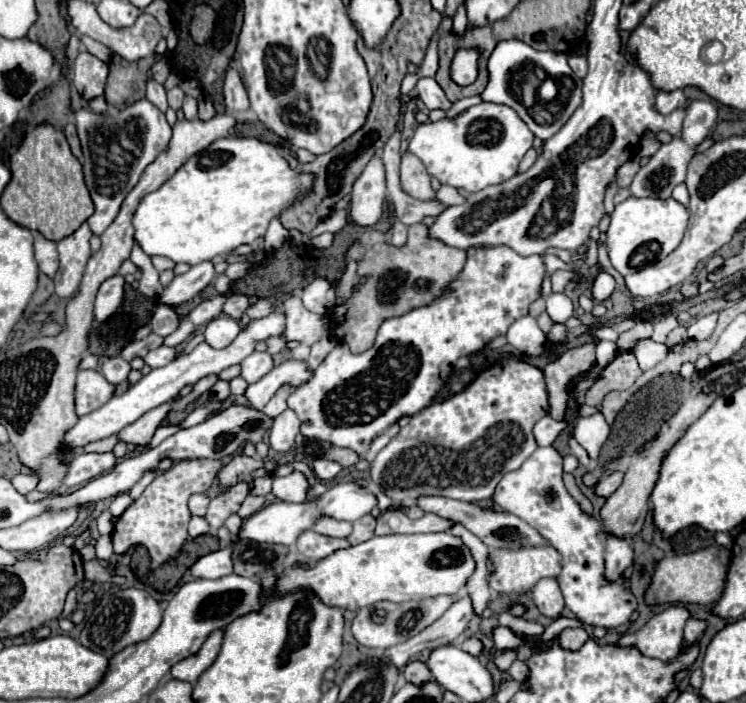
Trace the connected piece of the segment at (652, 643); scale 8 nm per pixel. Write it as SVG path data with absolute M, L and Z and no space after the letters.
M667 607L657 613L643 629L627 635L627 643L637 647L647 657L671 661L683 643L683 627L689 619L685 607Z

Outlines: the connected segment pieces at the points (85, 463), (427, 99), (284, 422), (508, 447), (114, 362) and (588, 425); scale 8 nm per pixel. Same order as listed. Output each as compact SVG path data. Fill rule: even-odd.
M81 453L75 457L75 461L69 465L67 475L63 479L65 487L77 487L101 473L107 473L115 467L117 459L113 453Z
M421 77L415 89L421 101L427 105L427 109L449 109L451 107L451 101L445 97L443 89L437 85L433 77Z
M287 409L273 421L271 435L269 435L269 445L279 455L285 455L295 447L297 433L299 433L299 419L291 409Z
M507 357L481 371L461 393L445 399L443 403L431 403L421 413L413 415L405 427L389 441L387 447L371 463L371 481L397 503L415 501L421 495L443 495L467 503L491 499L497 483L509 471L521 467L521 463L533 455L539 447L533 437L535 423L549 411L545 377L539 367L527 361ZM475 445L475 457L461 457L461 453Z
M121 355L103 359L101 373L103 373L103 375L105 375L105 379L107 379L109 383L113 383L113 385L123 383L123 381L127 379L129 371L131 371L131 365L129 365L129 361L125 361Z
M599 411L591 417L579 419L575 425L575 439L589 453L591 459L597 459L599 449L605 443L607 435L609 435L609 425Z

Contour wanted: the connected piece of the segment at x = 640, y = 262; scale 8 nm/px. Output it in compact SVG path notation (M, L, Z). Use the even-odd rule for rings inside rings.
M629 197L627 201L615 205L615 211L611 213L611 225L607 229L607 255L611 265L621 275L629 275L633 271L645 269L665 259L681 243L683 233L687 229L687 219L689 219L687 209L675 199L661 201L661 199L649 199L649 197L645 199ZM649 243L659 243L659 251L657 253L651 251L649 255L645 255L641 249Z

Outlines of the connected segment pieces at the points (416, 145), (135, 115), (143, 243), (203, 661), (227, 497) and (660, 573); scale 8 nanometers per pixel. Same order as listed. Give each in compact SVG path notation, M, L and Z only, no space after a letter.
M479 103L453 119L417 125L415 135L409 141L409 151L417 155L427 173L437 177L443 185L473 193L511 179L531 145L533 133L511 107L499 103Z
M139 99L125 109L109 109L101 115L93 113L89 109L79 109L79 111L75 111L75 127L77 127L77 135L81 139L81 149L83 149L81 165L83 165L85 183L91 193L91 199L95 203L95 213L87 219L87 223L95 235L101 235L117 217L123 199L139 183L145 167L149 163L153 163L155 157L167 147L167 143L171 139L171 125L167 123L165 113L161 113L149 99Z
M247 137L217 139L209 149L193 155L185 165L181 165L175 175L167 179L157 191L141 199L133 215L135 243L149 257L161 255L169 257L175 263L187 265L211 261L215 255L227 255L243 243L255 243L261 235L265 235L269 221L277 217L281 209L291 205L299 197L301 189L309 189L311 183L313 177L293 171L273 145Z
M219 629L213 631L195 655L191 655L171 667L171 675L179 681L187 681L193 685L199 679L199 675L215 661L217 653L221 649L221 641L223 641L223 631L219 631Z
M241 481L241 483L233 485L229 491L213 497L207 507L207 519L205 519L211 525L211 529L213 531L219 529L231 513L237 513L247 495L249 495L249 483Z
M707 547L689 555L663 557L655 565L651 585L647 589L647 601L649 601L647 605L657 605L653 603L653 597L657 597L659 603L701 603L701 605L715 603L725 585L727 565L729 565L729 551L719 547Z

